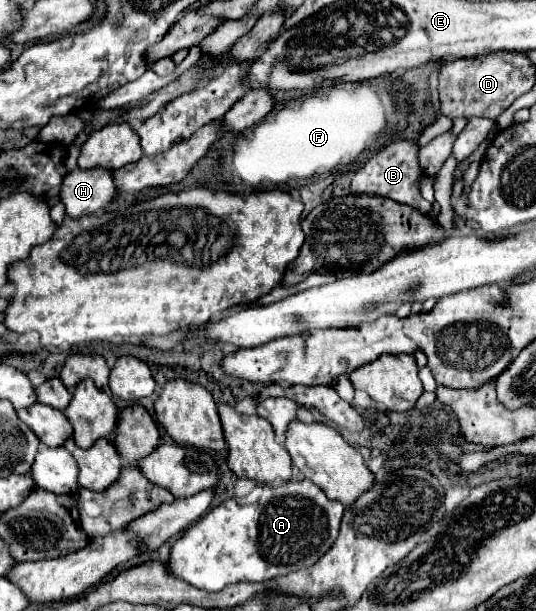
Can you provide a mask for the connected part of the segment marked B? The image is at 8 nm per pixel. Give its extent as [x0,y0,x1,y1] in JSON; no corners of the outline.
[351,139,429,213]

